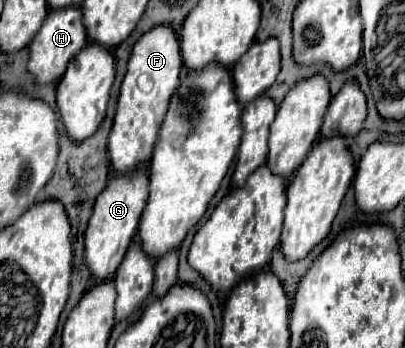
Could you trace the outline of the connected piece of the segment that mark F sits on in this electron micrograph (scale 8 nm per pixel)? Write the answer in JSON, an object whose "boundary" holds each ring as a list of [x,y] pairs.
{"boundary":[[[152,28],[134,44],[132,56],[128,60],[128,70],[120,88],[114,126],[108,138],[108,156],[114,172],[130,174],[146,166],[146,162],[150,160],[158,140],[160,124],[164,122],[164,116],[168,112],[170,98],[180,82],[180,68],[180,44],[172,28]]]}

